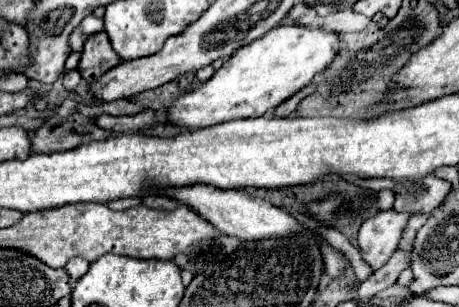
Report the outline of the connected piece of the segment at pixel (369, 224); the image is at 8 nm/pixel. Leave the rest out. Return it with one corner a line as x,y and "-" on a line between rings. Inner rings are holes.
388,209
376,213
362,223
358,233
358,245
362,257
372,265
372,269
380,269
398,249
408,219
410,213
398,213
394,209

